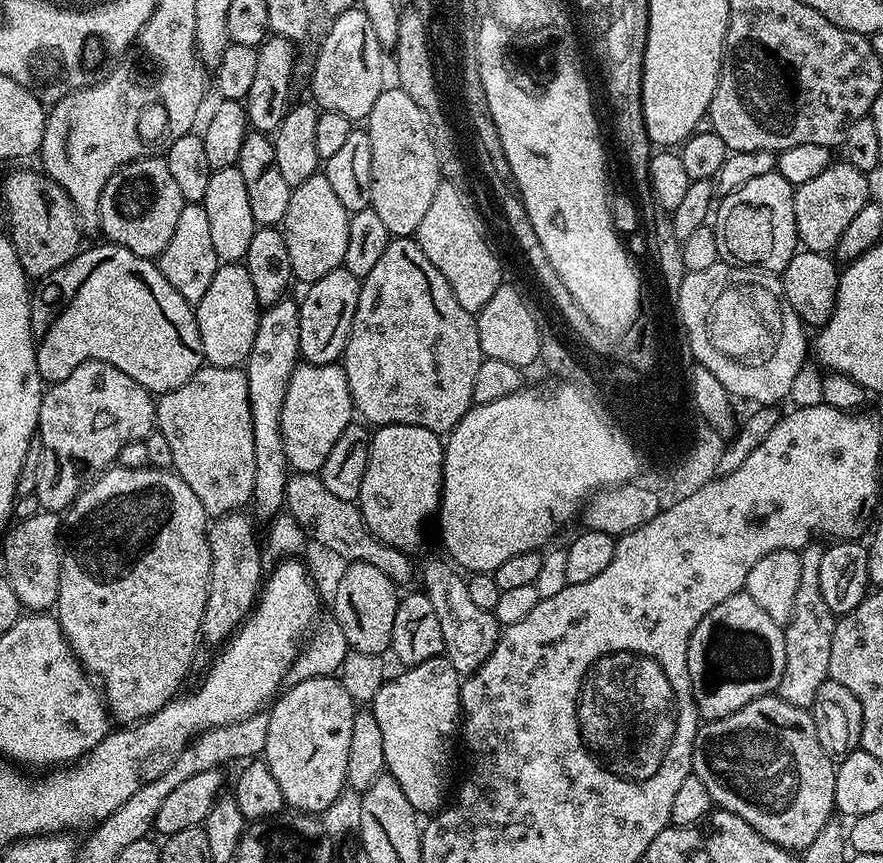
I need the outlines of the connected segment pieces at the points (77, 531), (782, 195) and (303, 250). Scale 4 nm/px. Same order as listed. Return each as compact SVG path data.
M113 466L101 471L76 495L73 502L62 516L62 536L66 541L60 558L60 593L56 599L54 615L60 621L60 629L72 648L72 653L80 661L85 672L98 681L102 689L104 703L107 704L111 719L117 725L127 726L138 720L153 716L162 706L175 700L181 691L180 683L188 676L192 668L192 659L196 656L196 644L200 640L202 614L206 610L206 594L210 590L210 546L208 545L208 511L198 502L194 490L182 482L175 471L166 468L121 468Z
M780 172L761 174L719 201L714 212L714 231L720 241L720 254L727 263L742 268L755 268L773 274L783 273L790 258L798 251L796 219L794 218L794 186Z
M323 174L306 178L306 182L292 189L290 210L286 210L282 231L286 238L286 250L290 250L292 275L299 283L301 280L301 285L318 282L318 278L326 278L330 270L343 265L347 235L350 234L349 217L346 206L338 202L334 189Z

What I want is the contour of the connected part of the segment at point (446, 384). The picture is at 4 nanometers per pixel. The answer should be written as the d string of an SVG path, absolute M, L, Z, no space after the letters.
M392 238L389 241L386 250L382 253L382 258L378 259L374 268L362 278L360 294L358 310L354 314L352 323L352 333L348 336L342 357L342 367L350 386L353 409L359 415L361 412L365 416L363 419L372 426L405 424L406 426L422 426L437 434L451 432L457 422L468 413L469 408L473 407L474 377L478 375L478 366L486 358L482 346L478 342L476 316L462 310L462 305L458 302L458 298L454 298L454 290L450 290L446 278L442 278L442 274L438 274L438 270L434 270L434 262L430 262L430 258L426 258L426 254L422 254L422 250L412 238Z

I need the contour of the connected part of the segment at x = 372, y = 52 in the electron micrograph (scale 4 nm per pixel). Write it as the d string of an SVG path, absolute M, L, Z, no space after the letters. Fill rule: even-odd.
M357 6L347 8L345 12L335 13L331 17L332 25L316 52L316 65L312 68L312 96L320 112L333 112L342 114L342 118L353 122L367 121L370 110L374 110L374 102L378 102L378 94L384 91L384 56L378 38L374 35L374 26L370 26L370 18L366 18L364 9Z

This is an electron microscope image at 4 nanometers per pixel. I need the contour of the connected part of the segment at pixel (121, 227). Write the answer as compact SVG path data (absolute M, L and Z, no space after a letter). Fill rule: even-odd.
M163 155L147 156L123 164L106 182L100 195L99 231L104 231L111 243L122 246L139 256L158 258L174 235L178 214L185 200L170 175L170 166Z

